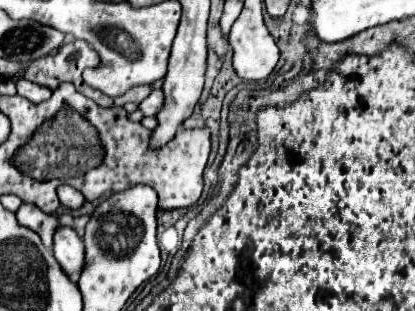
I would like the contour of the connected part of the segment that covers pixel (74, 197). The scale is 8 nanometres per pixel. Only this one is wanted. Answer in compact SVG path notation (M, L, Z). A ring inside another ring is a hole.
M66 184L58 186L58 198L60 198L60 204L68 210L78 210L84 204L84 196L76 188L66 186Z

